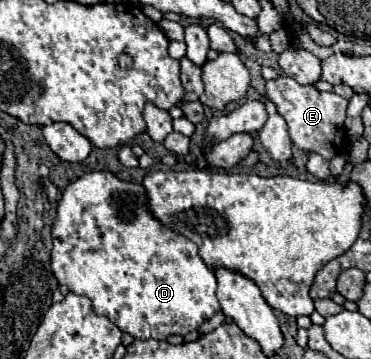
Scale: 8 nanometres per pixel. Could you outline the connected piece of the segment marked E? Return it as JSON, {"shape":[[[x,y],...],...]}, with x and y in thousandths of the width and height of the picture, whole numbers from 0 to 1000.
{"shape":[[[752,212],[741,223],[725,223],[714,234],[714,262],[730,273],[730,284],[741,284],[741,301],[768,329],[779,351],[779,379],[806,418],[865,429],[881,446],[892,446],[903,429],[930,423],[925,407],[935,396],[925,351],[935,306],[930,273],[908,267],[903,256],[860,256],[844,240],[817,240],[779,212]]]}

